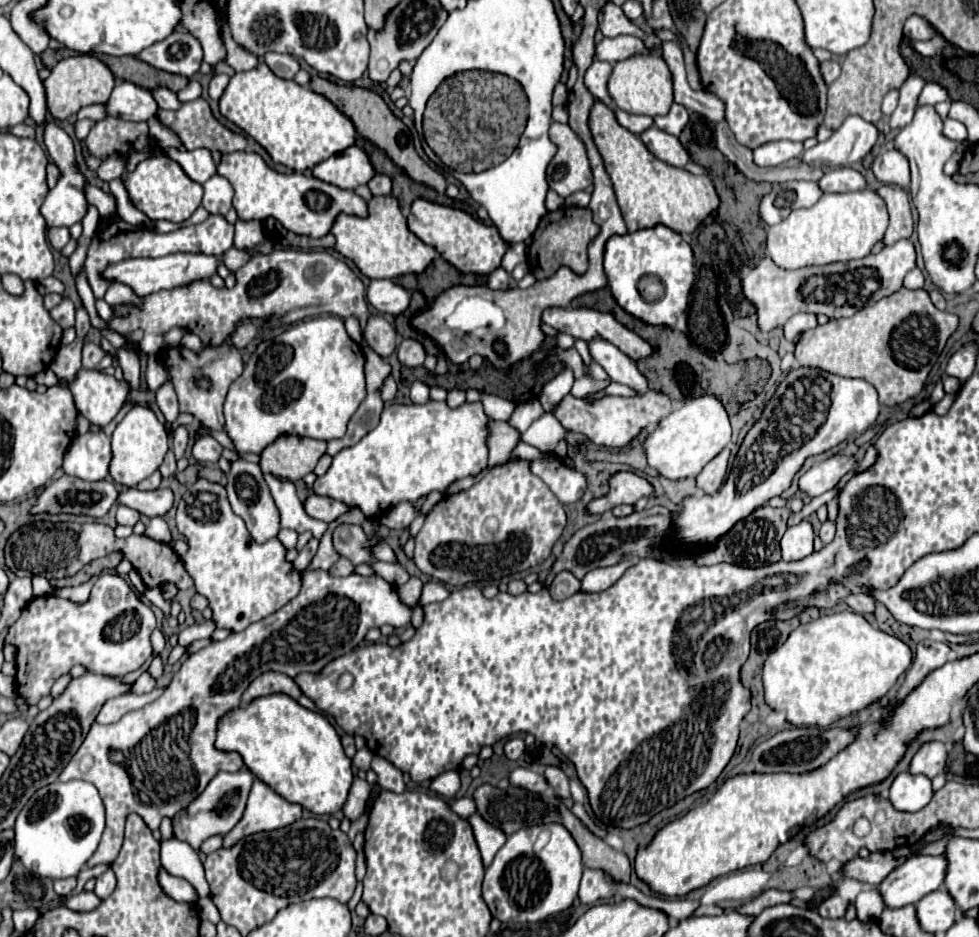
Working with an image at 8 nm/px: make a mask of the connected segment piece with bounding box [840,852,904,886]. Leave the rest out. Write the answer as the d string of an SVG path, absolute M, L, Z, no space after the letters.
M874 852L868 858L854 856L852 860L844 862L840 870L844 878L854 878L878 886L902 862L904 858L894 858L890 852Z

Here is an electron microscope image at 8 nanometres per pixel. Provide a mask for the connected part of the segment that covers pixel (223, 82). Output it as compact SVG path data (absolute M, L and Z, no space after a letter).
M218 74L218 76L214 76L214 78L210 80L210 98L212 98L212 100L220 100L222 92L224 92L226 86L228 86L228 80L230 80L230 76L226 76L226 74Z

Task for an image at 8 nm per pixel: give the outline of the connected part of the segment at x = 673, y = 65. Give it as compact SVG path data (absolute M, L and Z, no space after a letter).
M662 42L662 58L670 66L672 76L674 76L674 82L686 82L686 68L684 68L682 50L680 48L674 48L672 42Z

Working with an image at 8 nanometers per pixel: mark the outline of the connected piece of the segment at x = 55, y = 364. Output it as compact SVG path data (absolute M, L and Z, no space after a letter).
M80 306L76 310L76 316L78 320L84 318L84 324L76 324L76 338L72 344L68 344L64 350L58 350L54 360L50 362L50 368L56 372L56 376L62 378L62 386L66 386L68 380L72 380L76 376L76 372L82 368L82 362L80 362L80 350L82 350L82 344L84 344L84 338L90 330L90 322L88 322L88 314L86 310Z

